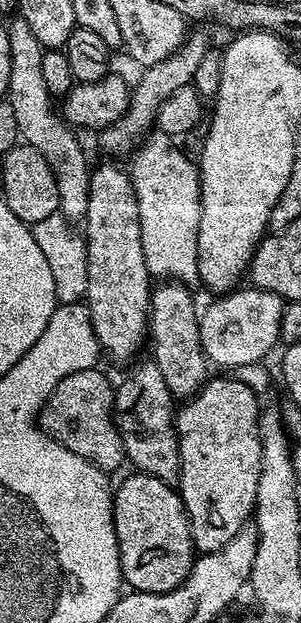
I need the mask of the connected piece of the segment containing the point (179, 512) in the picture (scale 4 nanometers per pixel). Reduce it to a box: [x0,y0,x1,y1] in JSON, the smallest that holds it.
[111,471,197,593]

